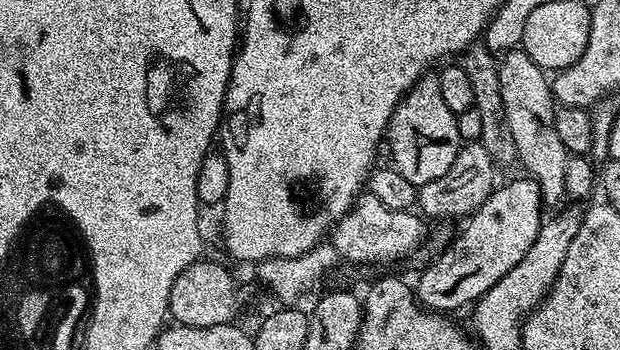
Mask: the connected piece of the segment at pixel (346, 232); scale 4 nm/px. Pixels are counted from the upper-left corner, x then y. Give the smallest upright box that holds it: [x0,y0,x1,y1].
[331,194,426,264]

